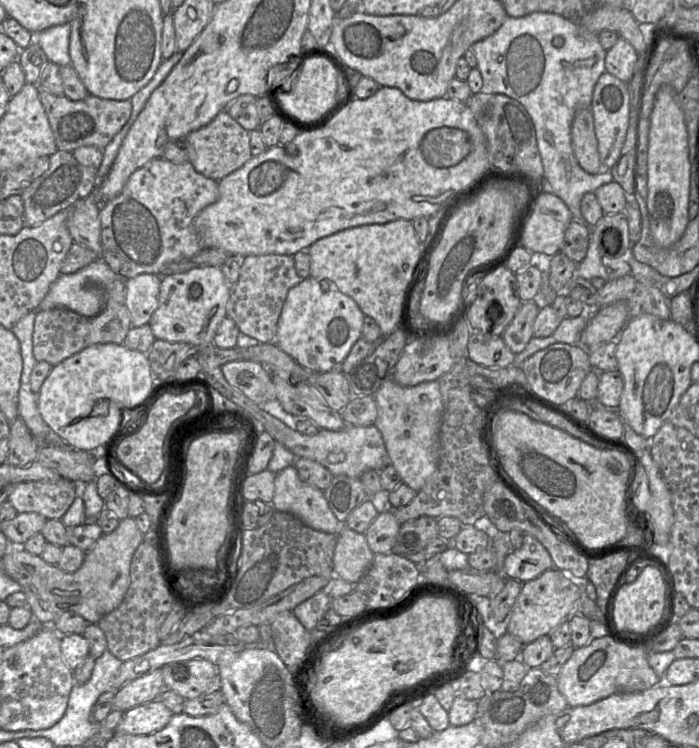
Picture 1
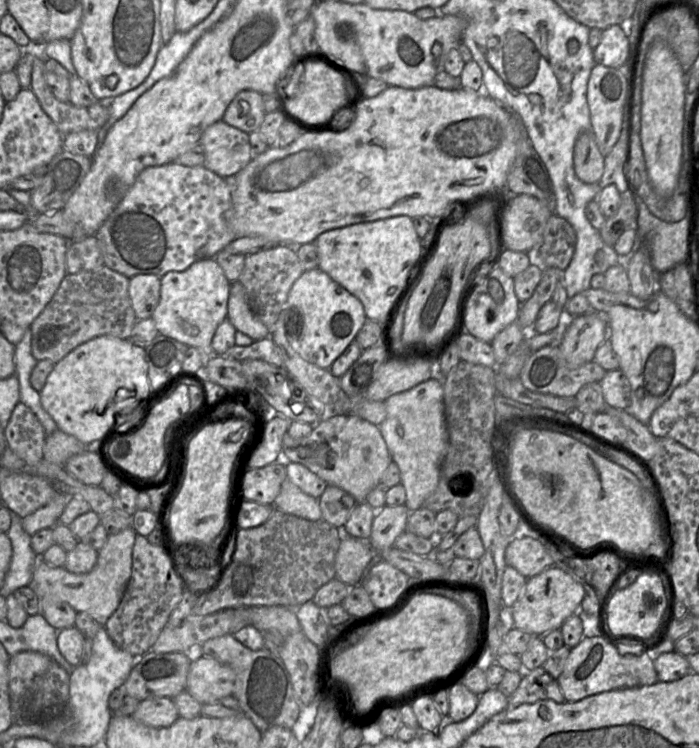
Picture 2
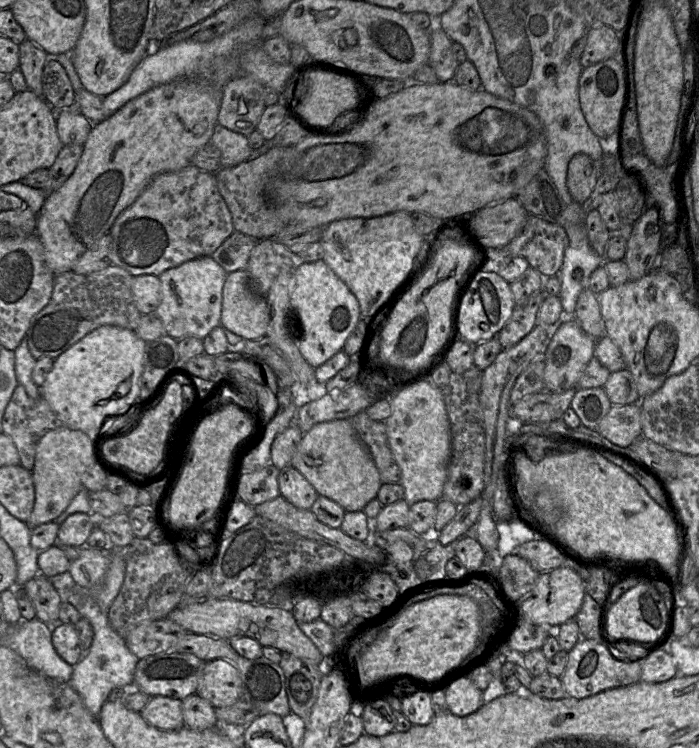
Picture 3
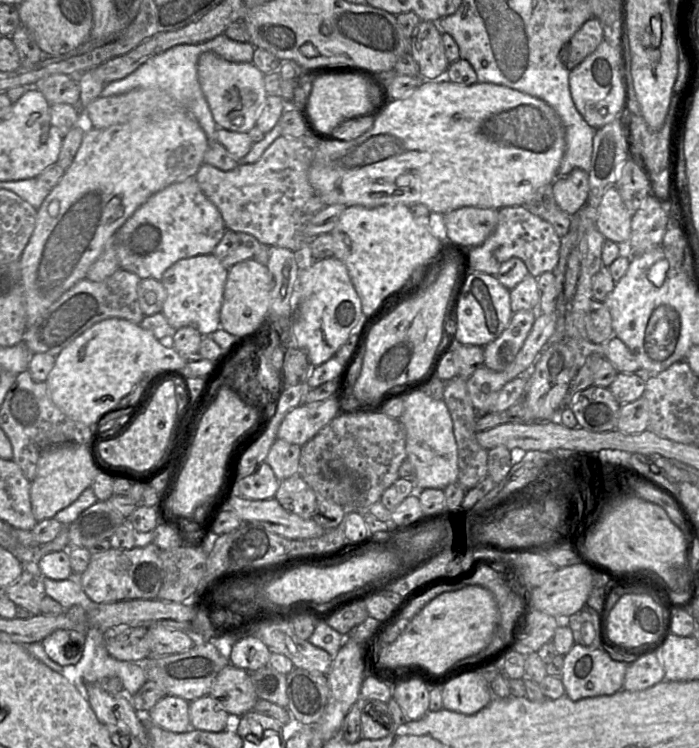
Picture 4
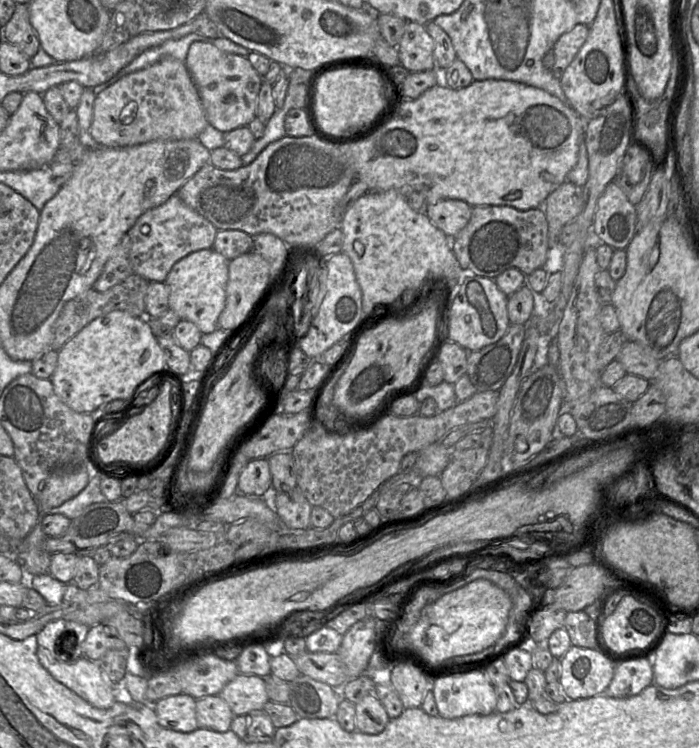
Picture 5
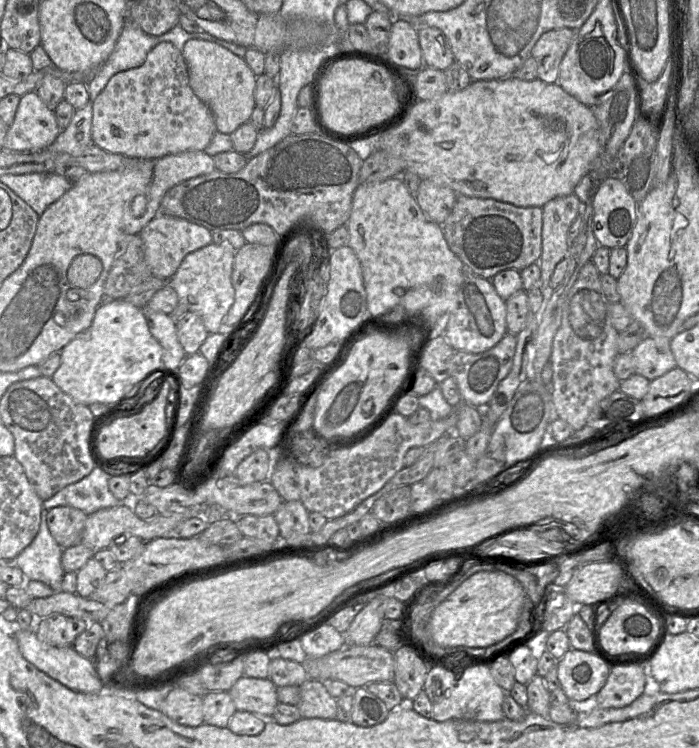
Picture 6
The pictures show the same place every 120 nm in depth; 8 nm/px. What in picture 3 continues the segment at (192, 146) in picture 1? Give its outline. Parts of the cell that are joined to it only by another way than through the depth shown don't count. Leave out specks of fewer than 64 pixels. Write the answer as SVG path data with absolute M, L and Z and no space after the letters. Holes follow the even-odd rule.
M219 124L215 126L210 141L221 153L221 168L236 166L252 155L247 136Z

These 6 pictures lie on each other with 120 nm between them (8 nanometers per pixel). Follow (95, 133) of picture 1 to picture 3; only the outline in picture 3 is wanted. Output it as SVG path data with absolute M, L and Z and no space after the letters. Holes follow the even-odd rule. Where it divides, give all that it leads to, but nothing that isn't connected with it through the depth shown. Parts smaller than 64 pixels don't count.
M29 39L19 44L19 69L28 89L43 98L42 72L51 56Z

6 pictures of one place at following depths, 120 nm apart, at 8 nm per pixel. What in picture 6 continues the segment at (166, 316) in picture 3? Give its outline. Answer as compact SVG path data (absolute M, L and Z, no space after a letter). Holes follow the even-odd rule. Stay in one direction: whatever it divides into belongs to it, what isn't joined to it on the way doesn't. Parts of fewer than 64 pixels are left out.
M211 243L187 254L169 280L169 285L175 290L179 303L202 318L209 334L220 331L221 322L234 301L231 281L234 258L235 251L231 248Z

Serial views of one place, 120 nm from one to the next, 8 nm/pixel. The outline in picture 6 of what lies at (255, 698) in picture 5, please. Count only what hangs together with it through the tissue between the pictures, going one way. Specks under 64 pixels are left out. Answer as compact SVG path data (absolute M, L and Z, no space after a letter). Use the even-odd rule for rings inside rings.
M242 676L228 691L237 711L271 719L277 704L277 687L269 680Z

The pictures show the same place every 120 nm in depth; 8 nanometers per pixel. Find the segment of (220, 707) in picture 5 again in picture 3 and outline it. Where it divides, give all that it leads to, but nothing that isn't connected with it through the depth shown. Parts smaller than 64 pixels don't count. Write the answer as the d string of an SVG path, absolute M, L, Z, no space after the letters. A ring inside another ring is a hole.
M197 693L182 700L184 725L191 730L217 729L218 719L213 705Z

